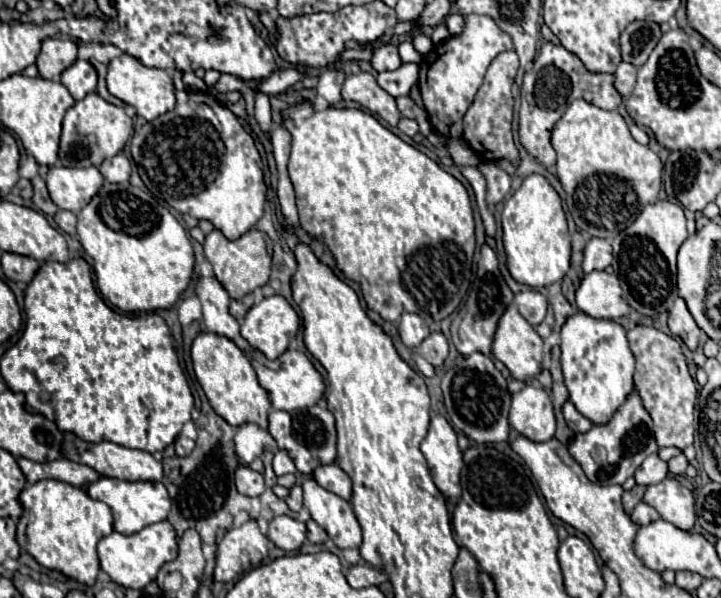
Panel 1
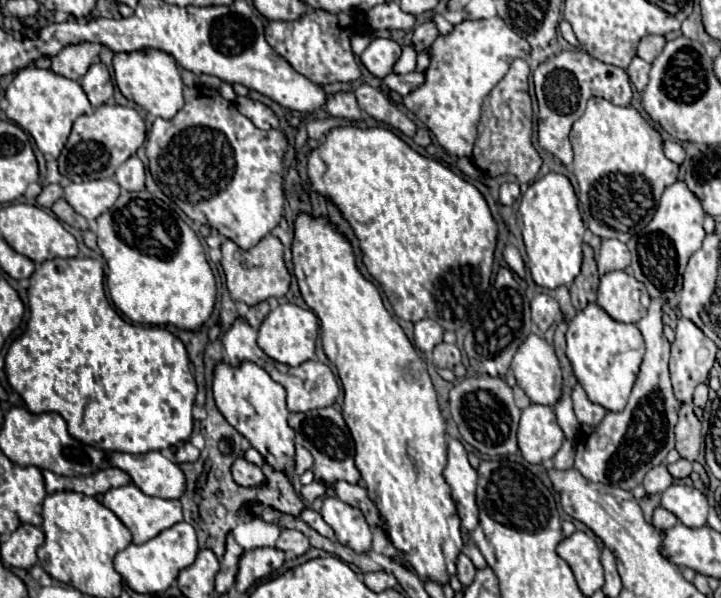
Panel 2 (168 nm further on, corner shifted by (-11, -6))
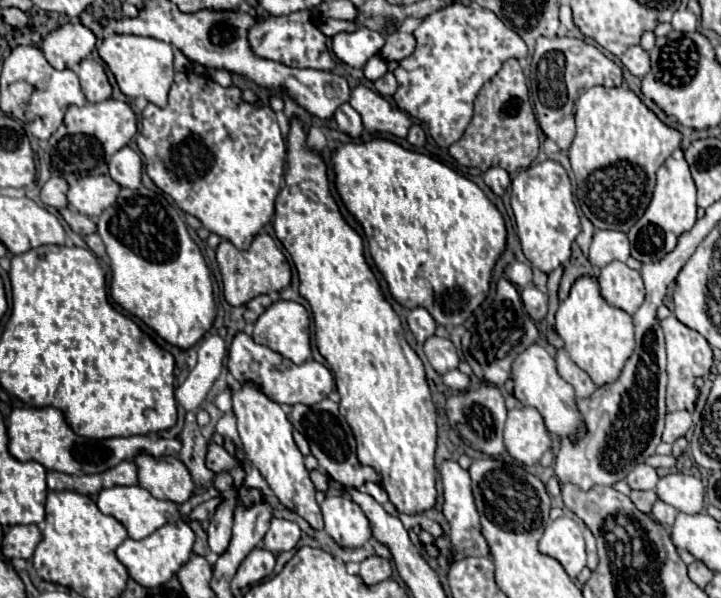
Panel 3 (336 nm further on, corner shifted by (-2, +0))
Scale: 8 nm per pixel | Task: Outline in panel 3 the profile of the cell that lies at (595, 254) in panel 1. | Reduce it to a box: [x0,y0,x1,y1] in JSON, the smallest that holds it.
[588,230,630,268]

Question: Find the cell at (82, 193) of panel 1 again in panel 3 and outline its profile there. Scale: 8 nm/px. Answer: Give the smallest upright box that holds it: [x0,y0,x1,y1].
[68,176,120,216]

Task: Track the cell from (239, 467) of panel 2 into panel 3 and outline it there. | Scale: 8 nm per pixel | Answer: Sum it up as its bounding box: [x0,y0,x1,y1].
[206,442,236,474]

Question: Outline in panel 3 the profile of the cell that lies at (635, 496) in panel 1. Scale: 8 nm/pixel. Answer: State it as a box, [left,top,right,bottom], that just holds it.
[630,490,658,514]

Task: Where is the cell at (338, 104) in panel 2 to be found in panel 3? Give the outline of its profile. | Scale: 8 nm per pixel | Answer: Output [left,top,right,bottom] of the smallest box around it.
[334,102,362,136]

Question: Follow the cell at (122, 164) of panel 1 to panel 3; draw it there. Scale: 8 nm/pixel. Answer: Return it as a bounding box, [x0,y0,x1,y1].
[110,146,142,188]

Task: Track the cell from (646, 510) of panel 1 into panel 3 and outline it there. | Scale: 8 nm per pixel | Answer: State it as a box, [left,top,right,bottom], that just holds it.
[652,500,678,526]

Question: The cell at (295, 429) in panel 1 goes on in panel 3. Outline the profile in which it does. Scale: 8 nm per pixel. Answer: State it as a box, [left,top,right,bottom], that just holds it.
[288,398,380,488]

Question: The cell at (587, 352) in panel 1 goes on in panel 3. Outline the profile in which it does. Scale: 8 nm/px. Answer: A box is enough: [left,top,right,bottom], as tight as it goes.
[556,276,634,386]

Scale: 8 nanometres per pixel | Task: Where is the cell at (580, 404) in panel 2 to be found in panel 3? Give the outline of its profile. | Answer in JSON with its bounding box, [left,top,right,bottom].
[556,350,596,400]

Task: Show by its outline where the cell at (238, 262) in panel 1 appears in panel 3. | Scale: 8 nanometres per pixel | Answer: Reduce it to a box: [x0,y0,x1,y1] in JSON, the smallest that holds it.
[216,232,290,306]

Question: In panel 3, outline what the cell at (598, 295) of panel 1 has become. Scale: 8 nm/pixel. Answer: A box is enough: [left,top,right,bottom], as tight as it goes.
[596,262,644,314]

